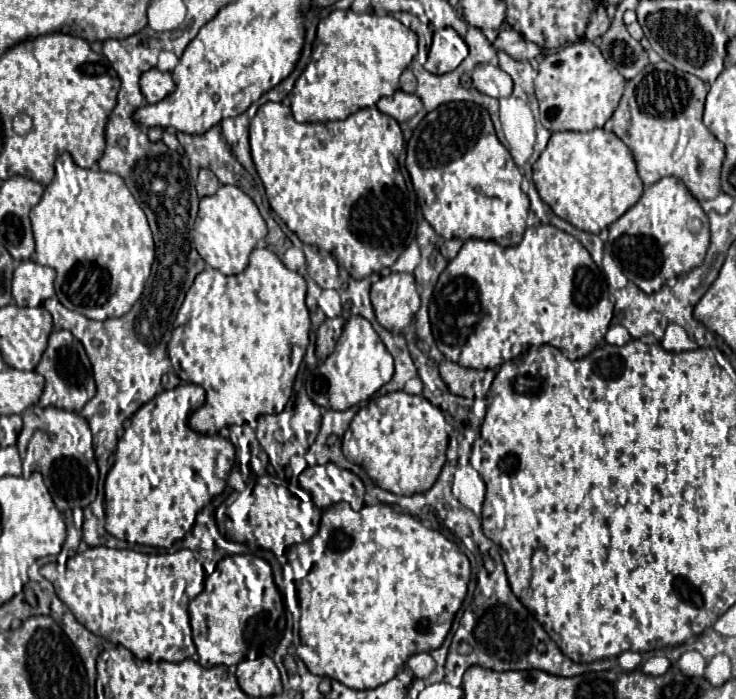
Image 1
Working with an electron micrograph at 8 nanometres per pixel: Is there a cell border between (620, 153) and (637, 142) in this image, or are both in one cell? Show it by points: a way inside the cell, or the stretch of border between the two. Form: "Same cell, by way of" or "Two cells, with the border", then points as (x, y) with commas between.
Two cells, with the border (609, 131), (616, 134), (632, 151), (637, 164), (638, 176), (640, 176), (644, 188)

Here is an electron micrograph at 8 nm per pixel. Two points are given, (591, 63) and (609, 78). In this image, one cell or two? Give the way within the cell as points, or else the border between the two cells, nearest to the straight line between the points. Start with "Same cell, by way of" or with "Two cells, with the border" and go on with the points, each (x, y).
Same cell, by way of (602, 67)

